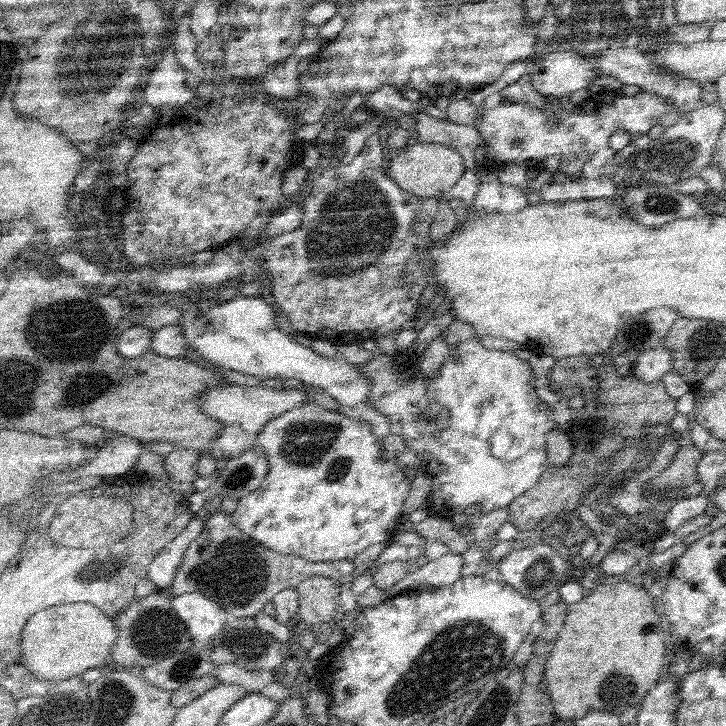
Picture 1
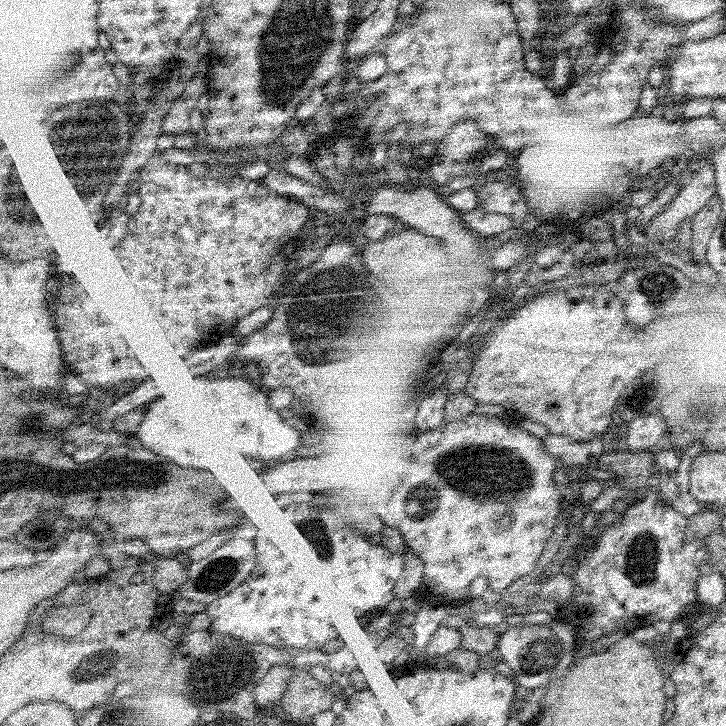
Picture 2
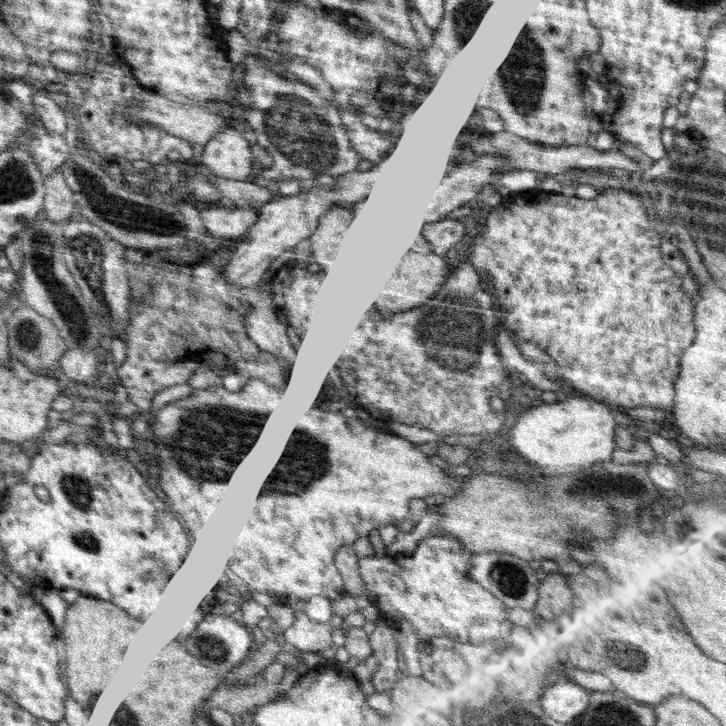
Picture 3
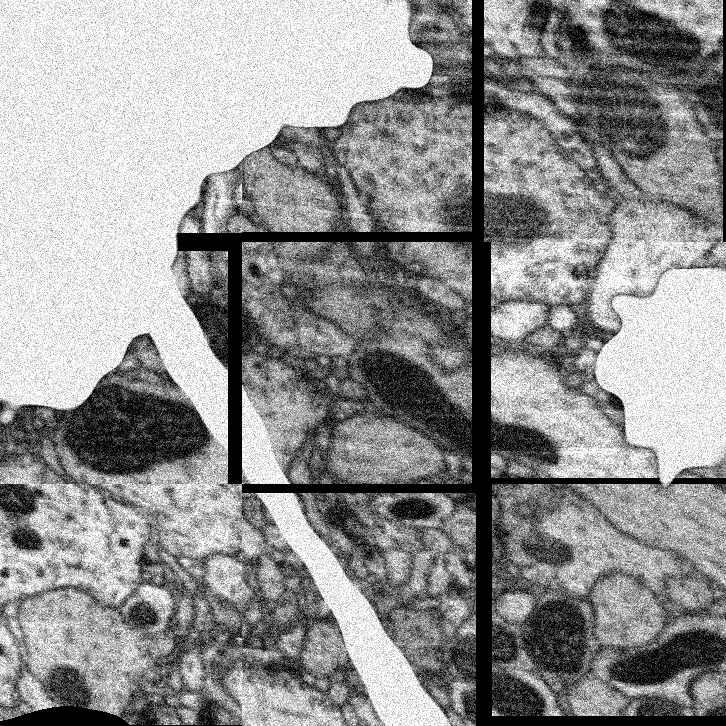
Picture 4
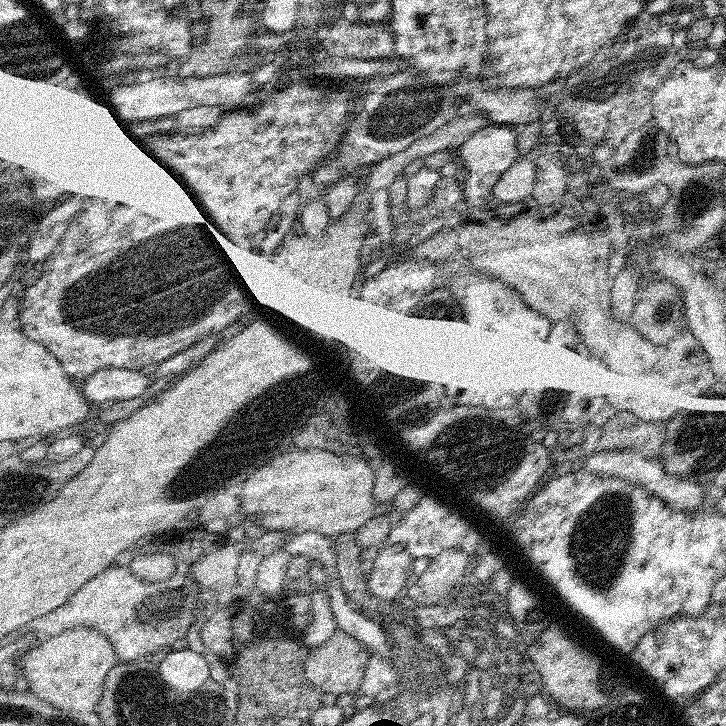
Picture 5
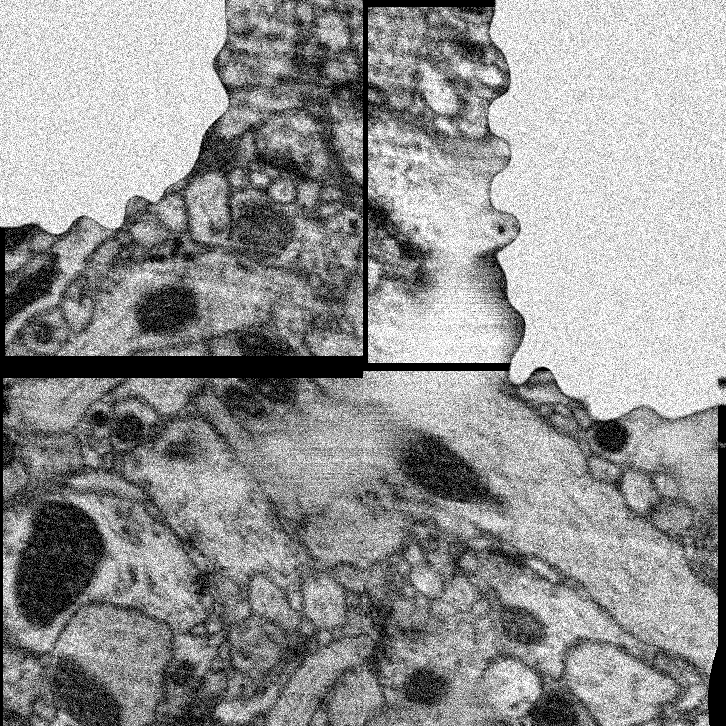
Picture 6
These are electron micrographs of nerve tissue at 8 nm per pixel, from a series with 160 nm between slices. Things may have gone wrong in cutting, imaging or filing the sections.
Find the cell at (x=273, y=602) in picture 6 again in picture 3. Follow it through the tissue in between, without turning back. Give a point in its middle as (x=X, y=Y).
(x=312, y=637)

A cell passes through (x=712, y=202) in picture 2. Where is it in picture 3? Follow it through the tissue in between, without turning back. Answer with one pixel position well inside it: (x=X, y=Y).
(x=59, y=204)

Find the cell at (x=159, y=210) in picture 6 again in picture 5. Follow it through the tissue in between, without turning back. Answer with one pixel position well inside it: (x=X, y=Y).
(x=516, y=183)

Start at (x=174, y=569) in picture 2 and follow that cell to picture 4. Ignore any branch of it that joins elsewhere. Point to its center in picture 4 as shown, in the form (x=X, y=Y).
(x=466, y=529)

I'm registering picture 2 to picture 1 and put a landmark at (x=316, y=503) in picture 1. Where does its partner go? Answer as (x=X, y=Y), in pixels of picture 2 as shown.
(x=295, y=595)

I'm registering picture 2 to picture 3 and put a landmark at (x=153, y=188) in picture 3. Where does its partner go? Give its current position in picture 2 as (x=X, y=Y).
(x=606, y=228)

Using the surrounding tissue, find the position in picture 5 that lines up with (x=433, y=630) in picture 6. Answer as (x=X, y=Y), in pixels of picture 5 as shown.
(x=262, y=606)

